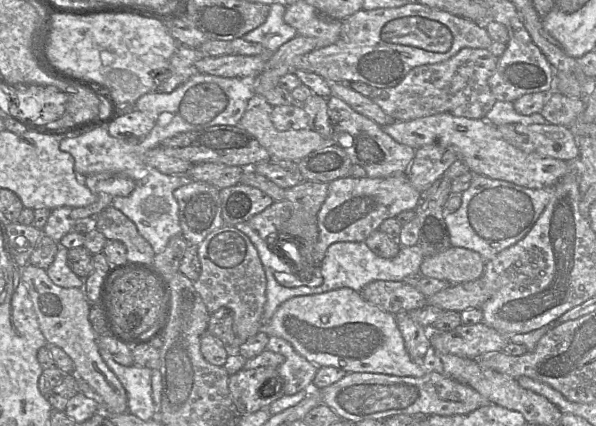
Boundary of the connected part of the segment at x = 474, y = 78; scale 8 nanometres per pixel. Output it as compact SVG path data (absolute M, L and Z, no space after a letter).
M463 48L450 59L413 68L393 87L374 88L370 98L396 121L409 121L439 113L470 119L485 119L497 101L488 80L499 58L488 49Z

